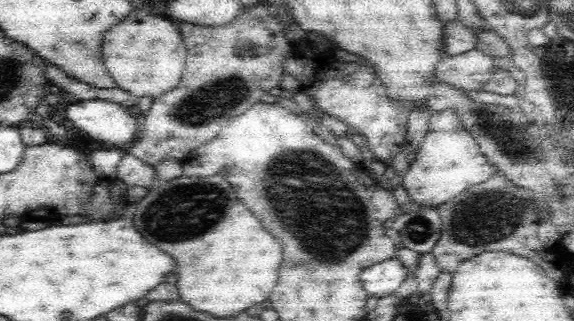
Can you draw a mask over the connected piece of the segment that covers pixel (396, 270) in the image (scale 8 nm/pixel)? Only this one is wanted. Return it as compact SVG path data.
M392 255L391 258L380 262L373 267L367 267L361 275L363 289L370 296L378 298L395 293L409 275L402 261Z

